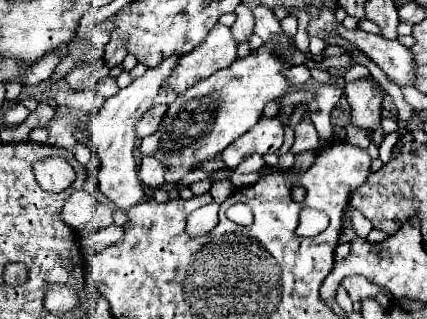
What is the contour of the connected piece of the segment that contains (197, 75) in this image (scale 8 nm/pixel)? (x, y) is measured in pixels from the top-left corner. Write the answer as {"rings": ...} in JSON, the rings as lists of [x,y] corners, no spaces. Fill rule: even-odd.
{"rings":[[[224,24],[214,26],[210,34],[206,36],[206,42],[202,46],[194,48],[190,54],[184,54],[174,68],[172,76],[166,80],[166,86],[162,90],[172,88],[178,94],[184,94],[194,82],[200,82],[214,74],[216,70],[222,70],[230,66],[236,60],[238,42],[232,36],[232,30]]]}

